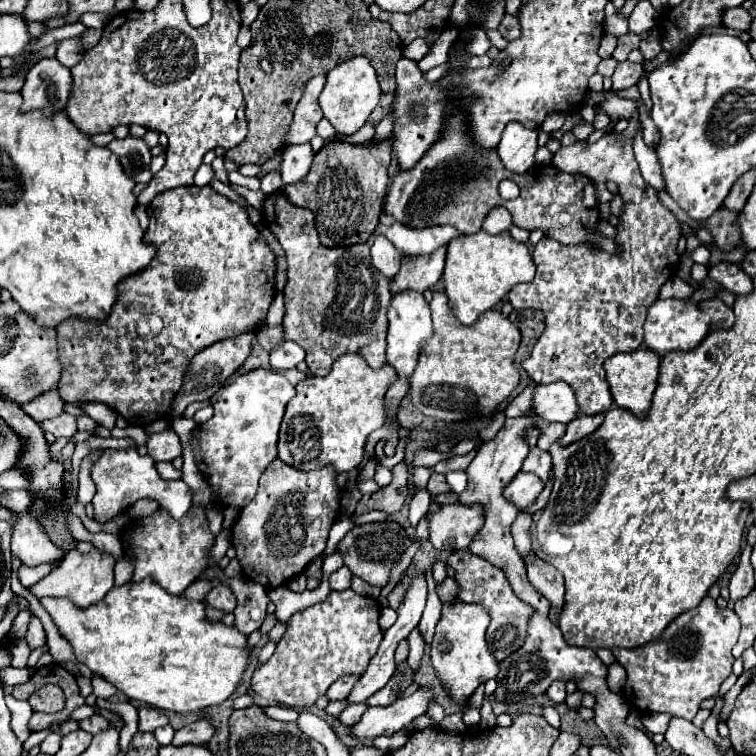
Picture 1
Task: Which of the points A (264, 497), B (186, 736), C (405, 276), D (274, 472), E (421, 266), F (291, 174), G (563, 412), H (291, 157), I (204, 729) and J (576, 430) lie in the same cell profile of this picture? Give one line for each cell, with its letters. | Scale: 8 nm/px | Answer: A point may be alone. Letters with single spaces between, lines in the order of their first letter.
A D
B I
C E
F H
G
J

